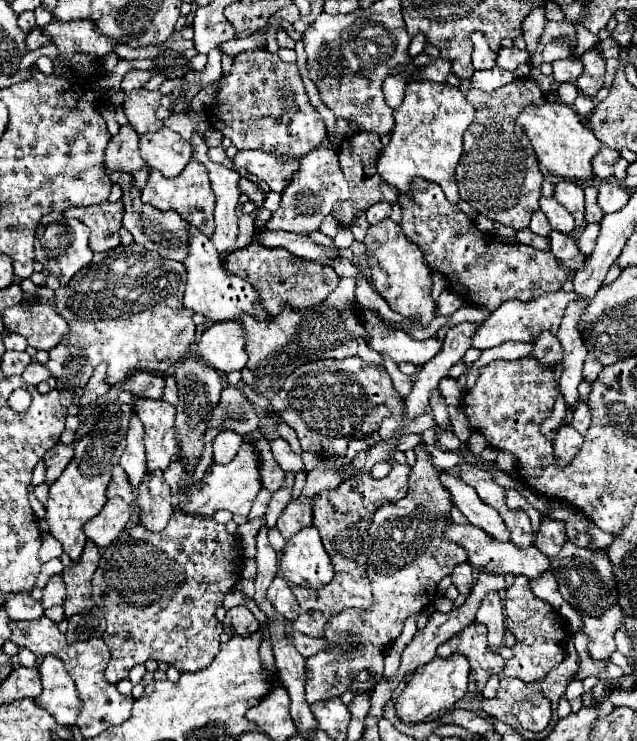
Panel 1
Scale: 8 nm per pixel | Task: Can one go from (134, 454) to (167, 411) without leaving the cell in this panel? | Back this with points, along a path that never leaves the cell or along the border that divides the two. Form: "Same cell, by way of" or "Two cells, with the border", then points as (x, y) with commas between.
Two cells, with the border (134, 406), (145, 428), (144, 446), (146, 451), (146, 468), (148, 474)

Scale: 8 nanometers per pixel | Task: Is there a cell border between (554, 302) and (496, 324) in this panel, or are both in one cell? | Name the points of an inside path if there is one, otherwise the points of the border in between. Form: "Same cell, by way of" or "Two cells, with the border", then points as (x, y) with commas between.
Same cell, by way of (536, 308), (503, 319)

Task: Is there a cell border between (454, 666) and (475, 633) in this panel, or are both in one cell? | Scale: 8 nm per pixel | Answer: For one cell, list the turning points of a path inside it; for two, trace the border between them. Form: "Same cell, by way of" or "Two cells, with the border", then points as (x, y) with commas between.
Two cells, with the border (436, 656), (449, 658), (453, 655), (459, 654), (464, 655), (470, 661), (470, 677), (468, 678), (467, 689), (468, 693)

